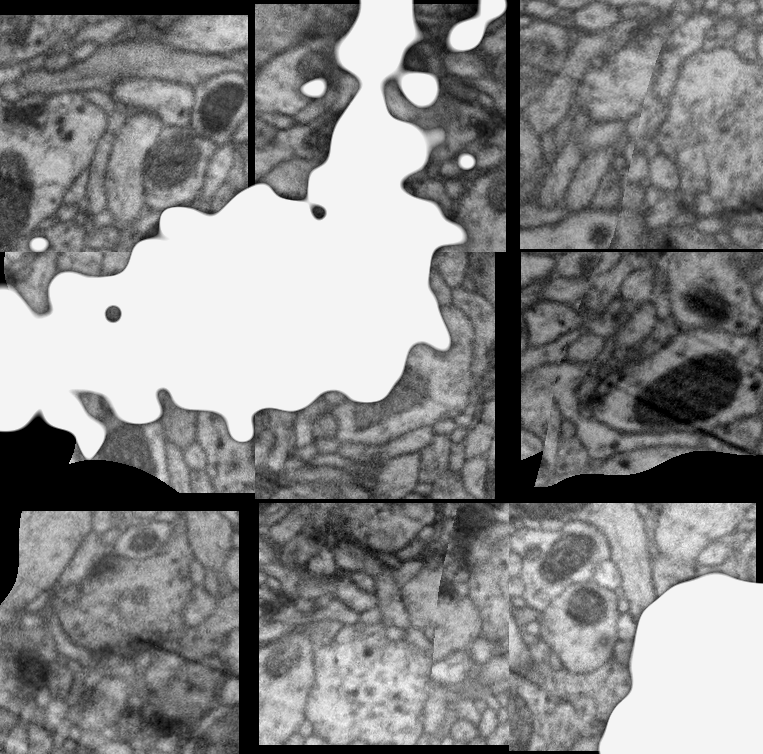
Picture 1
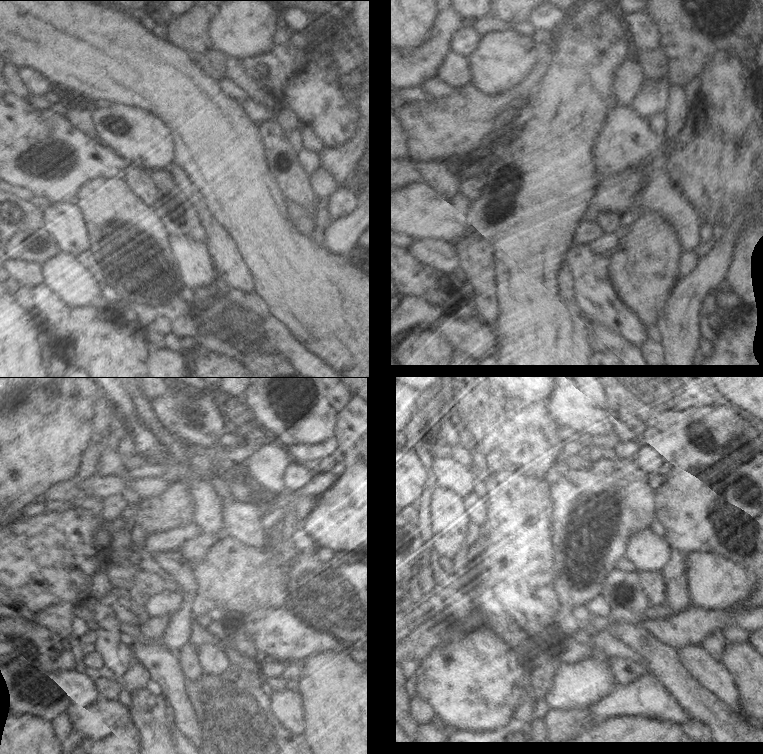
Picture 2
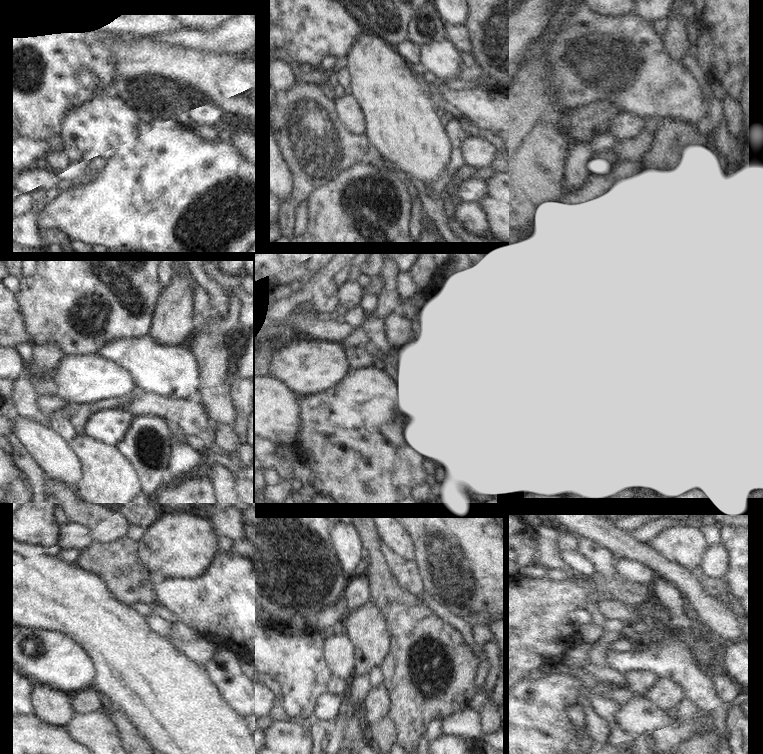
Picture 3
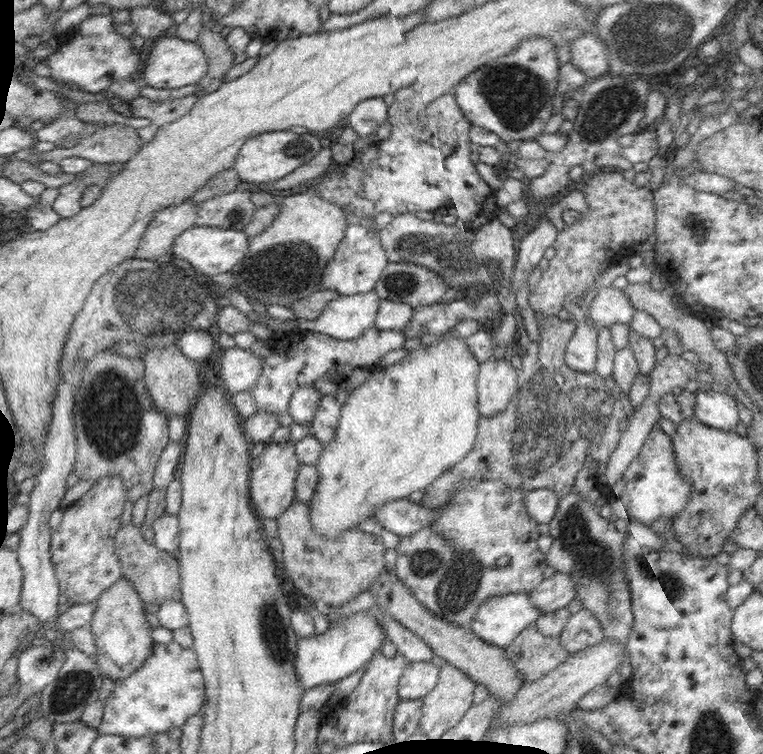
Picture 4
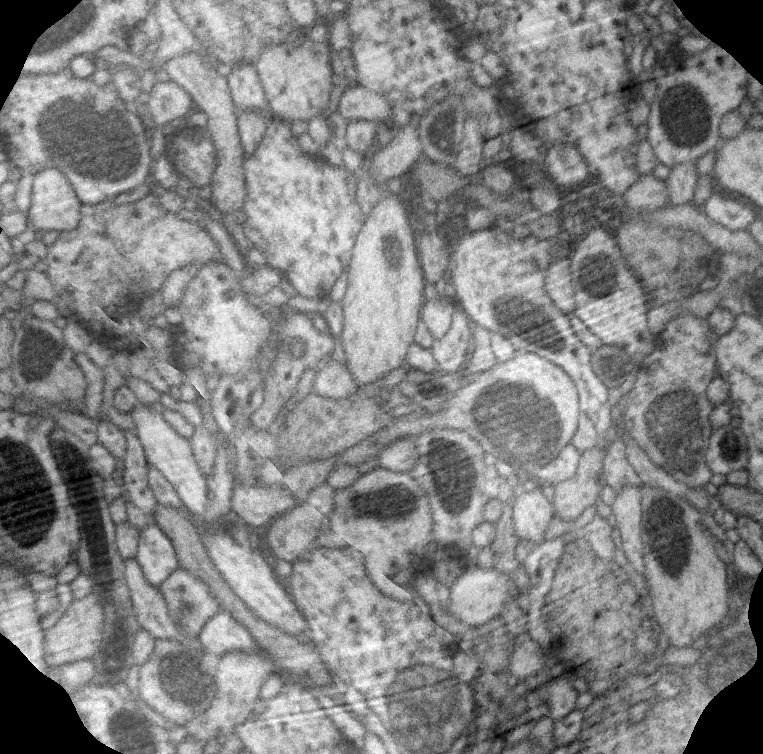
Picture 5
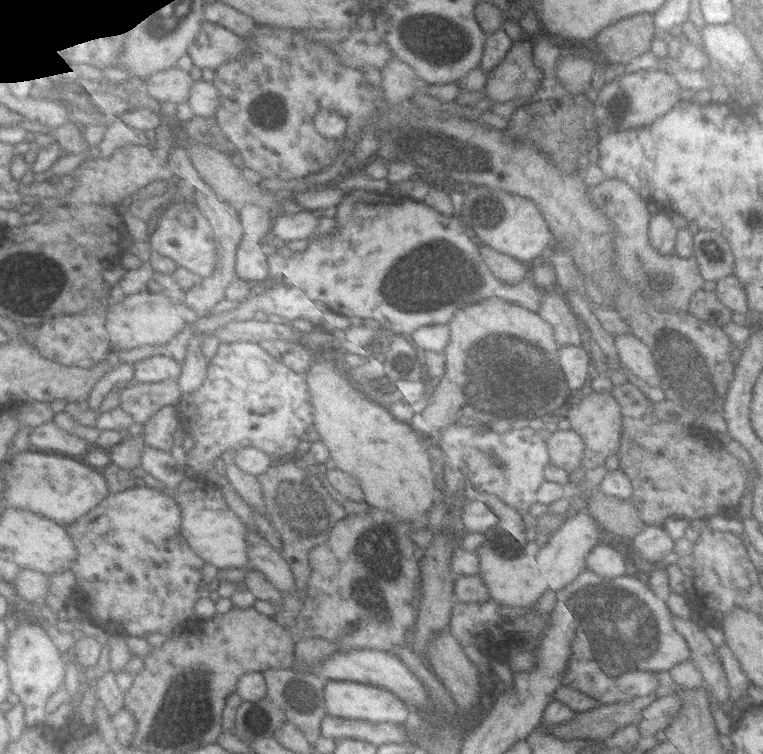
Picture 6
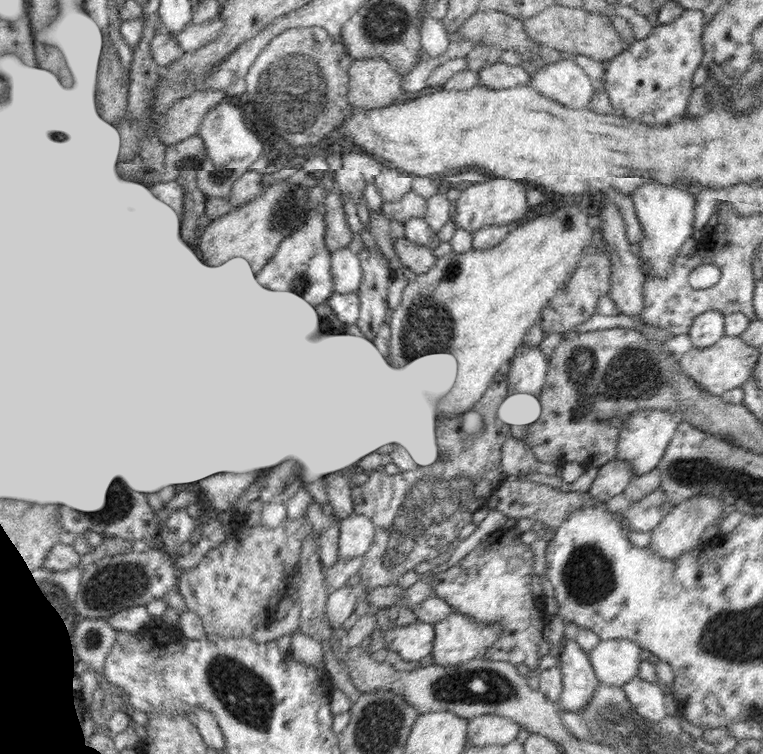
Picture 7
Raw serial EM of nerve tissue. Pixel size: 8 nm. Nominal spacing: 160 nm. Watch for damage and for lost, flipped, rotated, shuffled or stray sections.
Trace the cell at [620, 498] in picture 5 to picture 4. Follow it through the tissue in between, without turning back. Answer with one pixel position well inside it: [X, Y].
[173, 221]

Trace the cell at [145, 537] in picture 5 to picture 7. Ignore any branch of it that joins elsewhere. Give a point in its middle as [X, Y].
[708, 327]

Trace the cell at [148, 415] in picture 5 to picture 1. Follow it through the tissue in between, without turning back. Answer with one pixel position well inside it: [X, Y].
[584, 233]

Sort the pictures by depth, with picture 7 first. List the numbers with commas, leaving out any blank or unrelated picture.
7, 4, 2, 3, 6, 1, 5

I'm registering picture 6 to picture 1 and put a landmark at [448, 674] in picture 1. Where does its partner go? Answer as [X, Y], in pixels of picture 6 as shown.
[139, 368]

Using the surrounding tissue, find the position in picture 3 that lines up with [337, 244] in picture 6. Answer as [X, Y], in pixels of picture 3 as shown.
[126, 184]

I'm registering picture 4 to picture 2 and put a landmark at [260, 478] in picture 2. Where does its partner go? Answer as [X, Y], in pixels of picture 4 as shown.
[548, 170]

